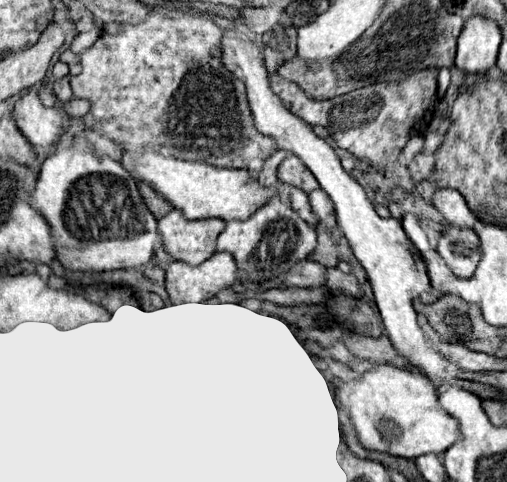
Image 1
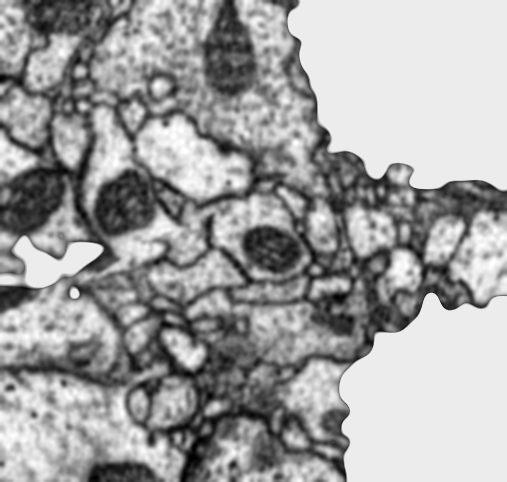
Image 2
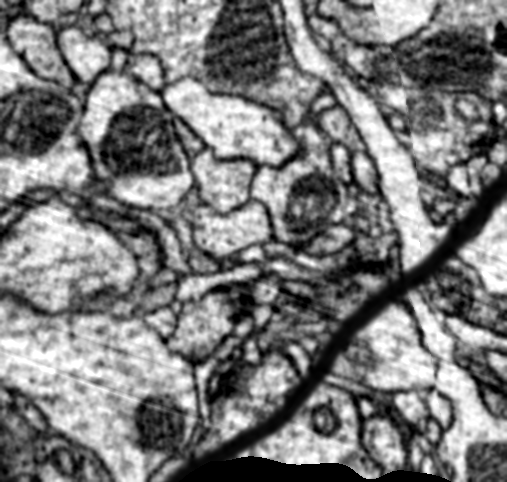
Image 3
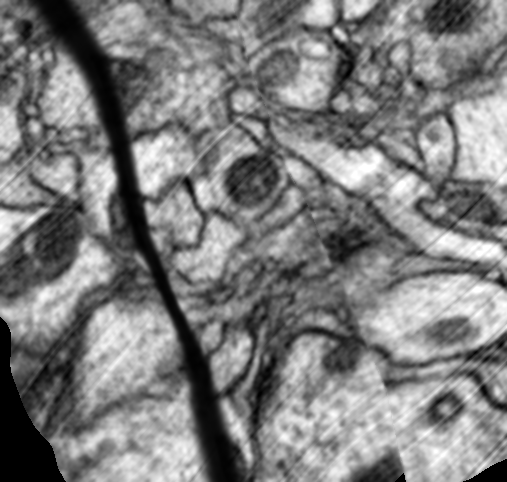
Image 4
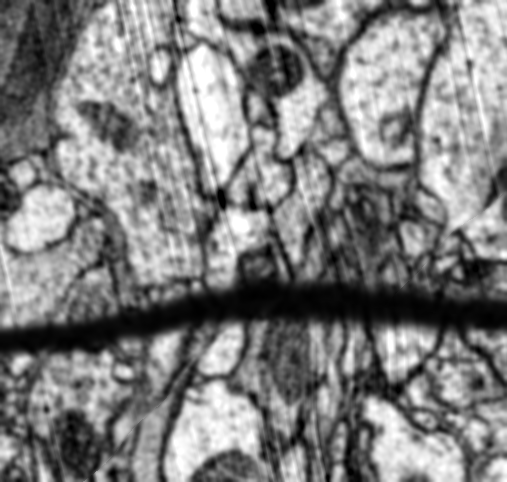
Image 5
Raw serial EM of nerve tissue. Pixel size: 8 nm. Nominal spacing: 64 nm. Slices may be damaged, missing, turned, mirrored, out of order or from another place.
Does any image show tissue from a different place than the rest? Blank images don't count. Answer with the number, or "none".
none

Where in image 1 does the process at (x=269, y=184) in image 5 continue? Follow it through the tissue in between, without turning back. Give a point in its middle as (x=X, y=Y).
(x=190, y=242)

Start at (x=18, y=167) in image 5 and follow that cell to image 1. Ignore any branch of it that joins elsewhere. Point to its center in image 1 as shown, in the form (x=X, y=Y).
(x=257, y=21)

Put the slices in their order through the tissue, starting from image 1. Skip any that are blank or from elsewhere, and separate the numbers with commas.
1, 3, 4, 2, 5

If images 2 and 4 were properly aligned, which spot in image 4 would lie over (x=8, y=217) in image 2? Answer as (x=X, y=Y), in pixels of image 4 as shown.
(x=41, y=266)

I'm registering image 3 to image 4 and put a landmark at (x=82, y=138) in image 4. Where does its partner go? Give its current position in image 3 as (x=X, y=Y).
(x=128, y=45)

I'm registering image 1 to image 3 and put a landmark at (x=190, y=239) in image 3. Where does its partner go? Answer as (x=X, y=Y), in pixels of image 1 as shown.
(x=164, y=292)

